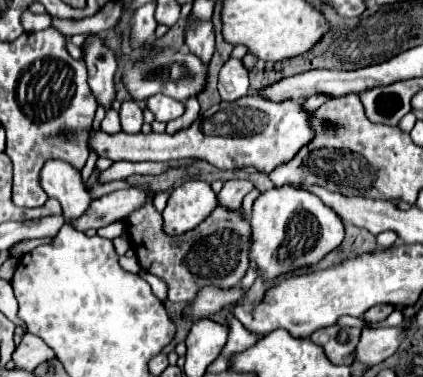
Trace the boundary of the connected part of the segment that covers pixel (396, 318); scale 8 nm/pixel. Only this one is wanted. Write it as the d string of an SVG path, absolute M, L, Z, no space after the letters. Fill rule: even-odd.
M397 308L384 320L378 323L370 322L368 327L378 328L378 327L390 327L390 326L399 326L403 322L403 313L402 310Z

